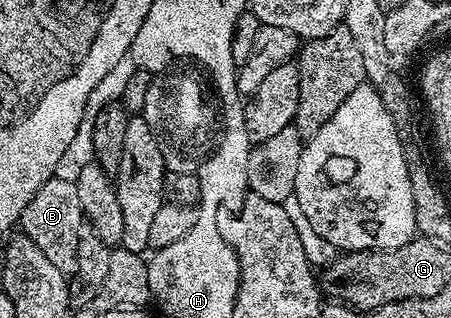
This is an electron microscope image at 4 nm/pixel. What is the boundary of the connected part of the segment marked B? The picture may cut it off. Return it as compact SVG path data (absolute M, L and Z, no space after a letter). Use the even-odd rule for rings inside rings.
M53 176L27 202L19 221L20 231L39 250L43 250L51 263L54 264L55 270L59 270L66 278L74 276L79 266L79 230L81 225L86 223L83 214L83 206L79 206L79 190L76 183L71 180L64 180L58 176Z

